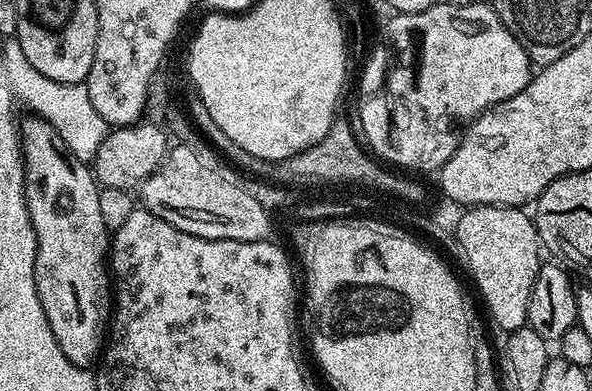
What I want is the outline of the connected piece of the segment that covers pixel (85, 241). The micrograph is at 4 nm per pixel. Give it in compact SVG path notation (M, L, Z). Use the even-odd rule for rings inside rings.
M31 117L18 124L19 141L23 148L23 184L25 201L37 237L35 258L35 280L49 329L61 345L61 353L73 361L73 365L90 368L100 358L105 347L105 336L109 331L109 320L113 315L113 279L109 274L109 232L105 221L101 221L97 193L100 186L92 168L79 159L65 145L65 141L49 125L47 119Z

